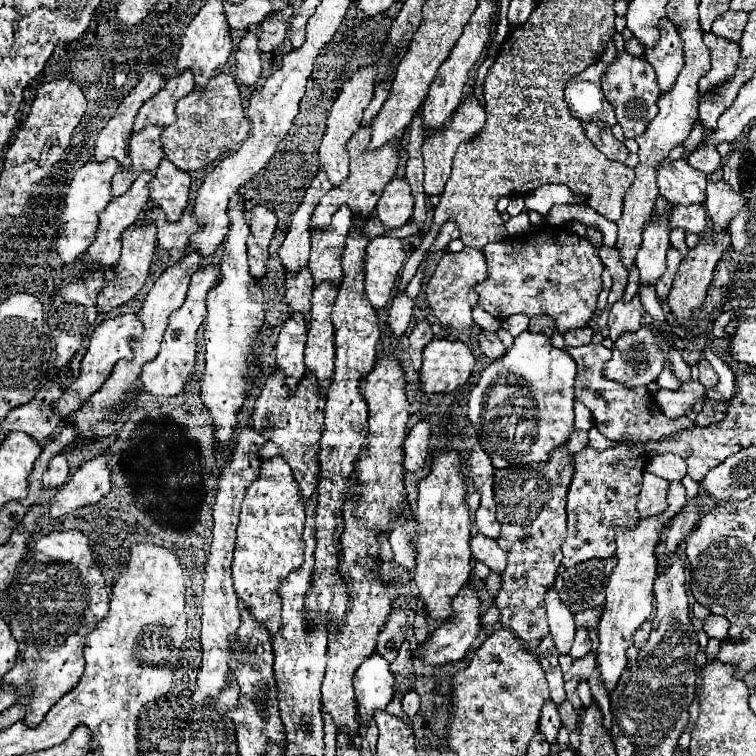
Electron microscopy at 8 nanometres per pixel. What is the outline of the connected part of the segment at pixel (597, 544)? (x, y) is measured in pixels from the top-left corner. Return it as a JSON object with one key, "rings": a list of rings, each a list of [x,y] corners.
{"rings":[[[588,343],[582,347],[570,347],[566,349],[572,359],[578,365],[578,375],[576,375],[576,399],[582,401],[594,417],[594,425],[598,427],[598,431],[610,439],[614,443],[614,447],[608,447],[606,451],[596,451],[594,447],[584,447],[580,453],[574,455],[574,477],[572,483],[568,487],[568,531],[566,531],[566,539],[562,543],[562,565],[564,567],[574,567],[582,561],[588,559],[606,559],[606,557],[614,557],[616,555],[616,541],[614,541],[614,529],[618,525],[622,527],[636,527],[638,525],[638,511],[636,511],[636,501],[634,497],[638,495],[638,489],[642,485],[642,475],[648,463],[648,453],[644,449],[636,449],[642,443],[648,441],[656,441],[656,439],[670,439],[674,435],[678,435],[684,429],[692,429],[696,423],[690,417],[678,417],[678,419],[668,419],[660,407],[656,405],[654,397],[650,395],[650,391],[646,387],[638,387],[638,389],[630,389],[626,385],[620,385],[618,381],[606,379],[604,377],[604,365],[606,361],[610,361],[612,351],[606,349],[604,345],[596,345],[596,343]]]}

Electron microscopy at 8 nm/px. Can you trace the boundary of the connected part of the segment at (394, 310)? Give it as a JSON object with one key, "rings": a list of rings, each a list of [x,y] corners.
{"rings":[[[400,291],[392,299],[392,305],[388,309],[388,323],[392,327],[392,335],[394,337],[400,337],[408,329],[408,323],[412,319],[414,307],[416,307],[416,299],[408,297],[406,291]]]}

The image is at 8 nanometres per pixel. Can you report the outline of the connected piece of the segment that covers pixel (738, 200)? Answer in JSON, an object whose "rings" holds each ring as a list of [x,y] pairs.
{"rings":[[[724,181],[708,183],[706,189],[706,211],[712,219],[714,233],[724,233],[730,225],[730,221],[742,211],[746,205],[746,199],[738,193],[734,193]]]}

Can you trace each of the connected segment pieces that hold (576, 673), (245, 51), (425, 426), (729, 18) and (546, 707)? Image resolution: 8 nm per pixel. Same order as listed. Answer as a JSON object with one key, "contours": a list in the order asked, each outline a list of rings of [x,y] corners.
{"contours":[[[[589,652],[586,657],[576,659],[572,667],[567,671],[563,677],[567,682],[570,679],[577,677],[580,680],[586,681],[592,674],[596,666],[596,657],[594,654]]],[[[246,33],[242,37],[242,41],[238,43],[235,59],[236,79],[242,85],[256,85],[260,79],[260,73],[262,73],[258,35],[256,33]]],[[[420,421],[412,427],[404,441],[404,467],[408,471],[416,471],[424,465],[424,459],[428,455],[428,443],[430,443],[430,423]]],[[[722,13],[720,17],[716,17],[716,21],[712,23],[712,33],[718,37],[724,37],[732,43],[740,43],[740,37],[744,33],[744,25],[748,21],[746,13]]],[[[546,699],[542,705],[542,715],[540,715],[540,731],[544,733],[548,743],[556,743],[556,735],[560,729],[560,713],[558,707]]]]}

